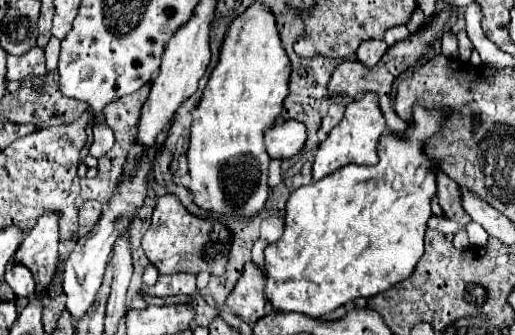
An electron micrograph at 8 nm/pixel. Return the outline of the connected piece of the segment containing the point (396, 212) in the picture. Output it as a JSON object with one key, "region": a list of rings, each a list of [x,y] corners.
{"region":[[[415,107],[413,125],[407,127],[405,137],[385,135],[379,141],[379,163],[375,167],[345,165],[325,179],[299,187],[291,193],[285,213],[285,231],[265,249],[265,299],[279,313],[303,313],[307,317],[321,317],[337,307],[357,299],[373,297],[387,291],[399,281],[407,279],[415,263],[423,257],[423,233],[431,213],[431,197],[437,195],[437,177],[433,159],[423,151],[425,139],[433,137],[447,117],[447,109]]]}

